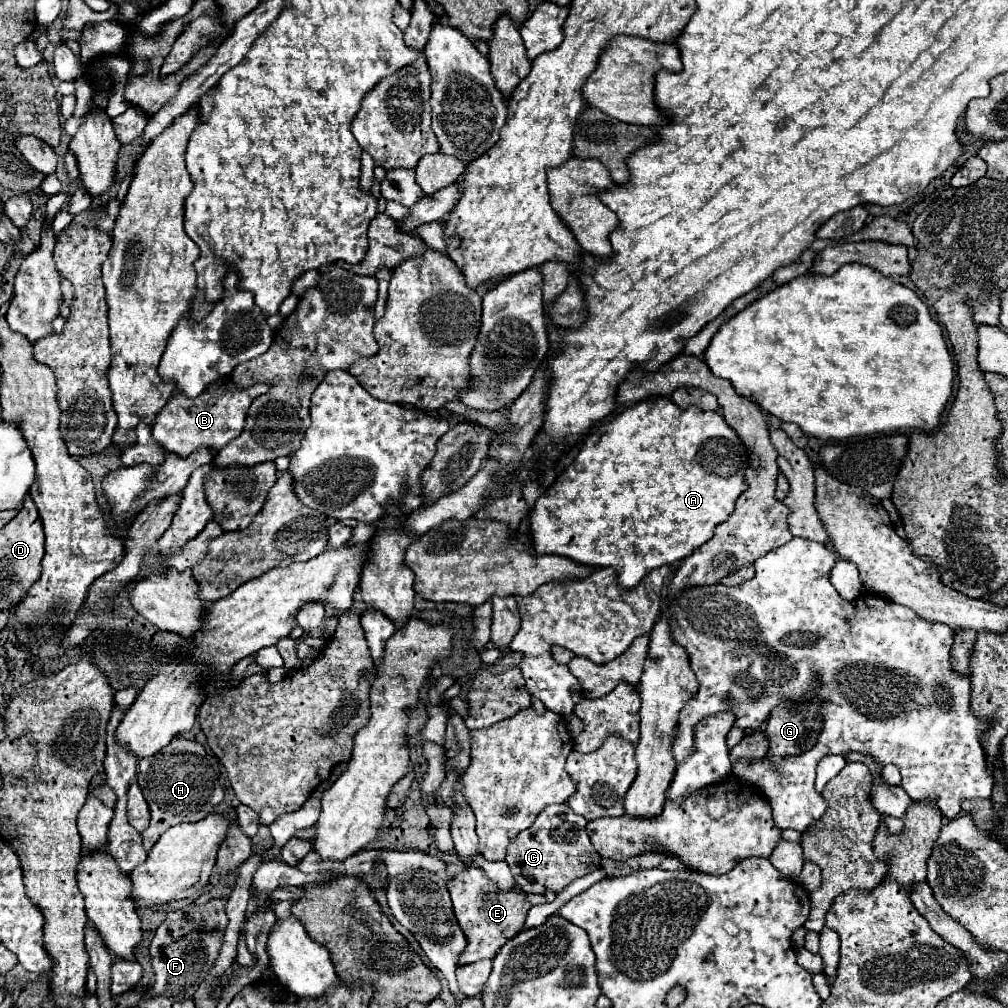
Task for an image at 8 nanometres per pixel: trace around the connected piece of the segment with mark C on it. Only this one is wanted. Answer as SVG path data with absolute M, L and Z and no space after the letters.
M561 803L559 809L543 809L535 823L527 831L521 831L519 839L515 839L507 851L505 861L509 863L517 885L527 893L559 893L575 879L599 869L601 855L595 851L585 825L587 819L573 813L567 803Z

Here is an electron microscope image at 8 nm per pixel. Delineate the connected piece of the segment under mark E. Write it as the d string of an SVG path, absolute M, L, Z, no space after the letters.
M469 867L467 871L451 879L449 893L455 917L469 939L469 945L459 959L459 965L475 963L481 959L493 959L499 953L499 949L523 929L527 911L531 909L531 903L525 901L525 893L521 889L499 891L499 887L495 887L495 883L491 883L487 875L483 875L483 871L475 867Z

